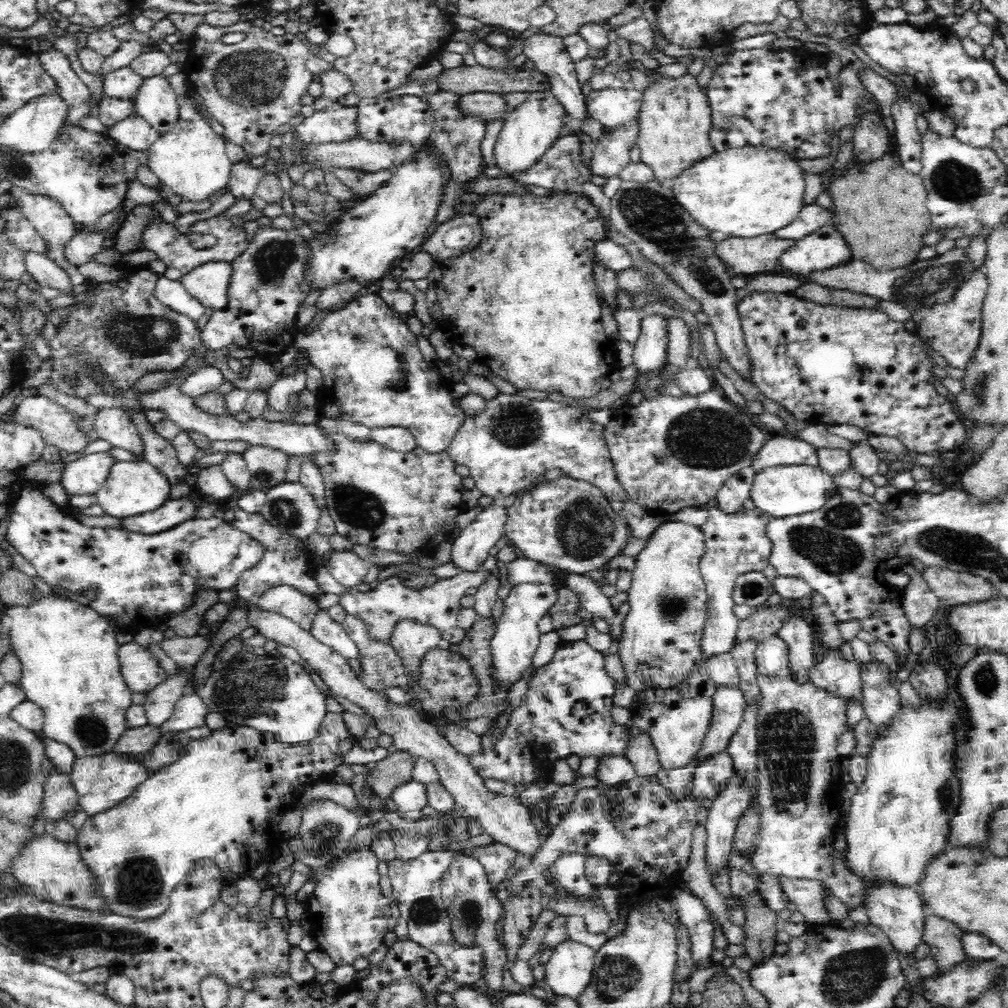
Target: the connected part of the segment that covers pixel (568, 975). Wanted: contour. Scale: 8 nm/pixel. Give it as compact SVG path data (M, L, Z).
M570 938L562 940L553 948L545 964L543 984L557 996L576 1000L592 980L596 951Z

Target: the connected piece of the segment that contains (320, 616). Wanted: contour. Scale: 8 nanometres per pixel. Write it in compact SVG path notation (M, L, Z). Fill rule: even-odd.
M319 609L314 618L311 633L316 640L332 647L346 661L359 660L359 650L355 642L341 628L341 624L337 624L329 617L327 610Z

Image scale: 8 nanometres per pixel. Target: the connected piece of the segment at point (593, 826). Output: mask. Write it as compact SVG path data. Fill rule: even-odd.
M651 775L648 778L636 776L614 786L599 782L594 787L581 788L573 801L572 808L562 814L560 823L552 829L552 834L544 838L540 848L531 856L528 866L508 880L506 888L509 894L518 894L526 888L528 882L540 882L548 876L562 854L604 856L614 866L614 872L622 876L622 882L614 885L617 889L619 921L611 922L610 929L605 932L607 938L623 933L627 927L627 916L632 910L644 904L656 905L676 929L676 970L673 971L672 981L676 983L690 980L695 970L691 937L687 927L679 920L671 890L672 884L674 888L679 885L680 870L688 866L693 831L698 825L696 812L703 802L689 795L672 798L669 790L660 784L659 778Z

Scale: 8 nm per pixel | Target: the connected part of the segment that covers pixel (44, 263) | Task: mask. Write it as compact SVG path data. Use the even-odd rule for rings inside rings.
M27 252L24 254L26 270L33 276L33 284L38 287L50 286L66 296L74 296L70 274L50 260L44 253Z

